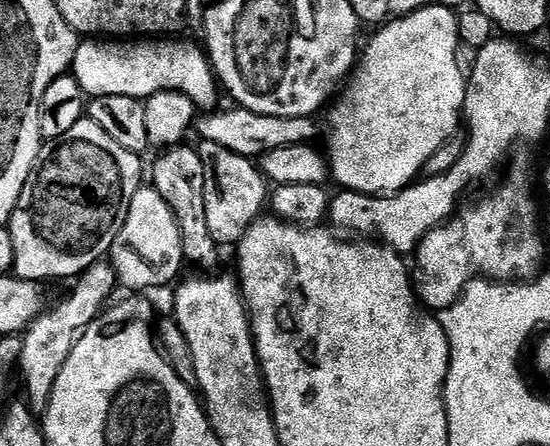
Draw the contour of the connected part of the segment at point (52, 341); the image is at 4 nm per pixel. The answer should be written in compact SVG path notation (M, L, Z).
M108 261L94 263L88 270L82 272L74 285L74 293L51 310L50 308L45 310L27 327L23 334L23 349L18 369L20 375L22 371L24 379L25 402L35 413L45 412L46 406L50 403L52 389L68 359L68 354L74 348L81 331L101 315L105 305L109 302L107 300L109 295L113 293L114 287L119 286L118 274L115 273L114 266Z

